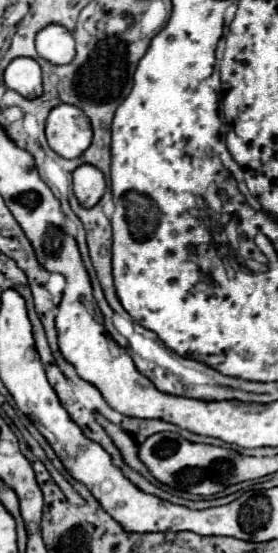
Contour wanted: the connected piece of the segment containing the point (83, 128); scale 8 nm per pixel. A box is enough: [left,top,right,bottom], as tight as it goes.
[45,103,93,159]

